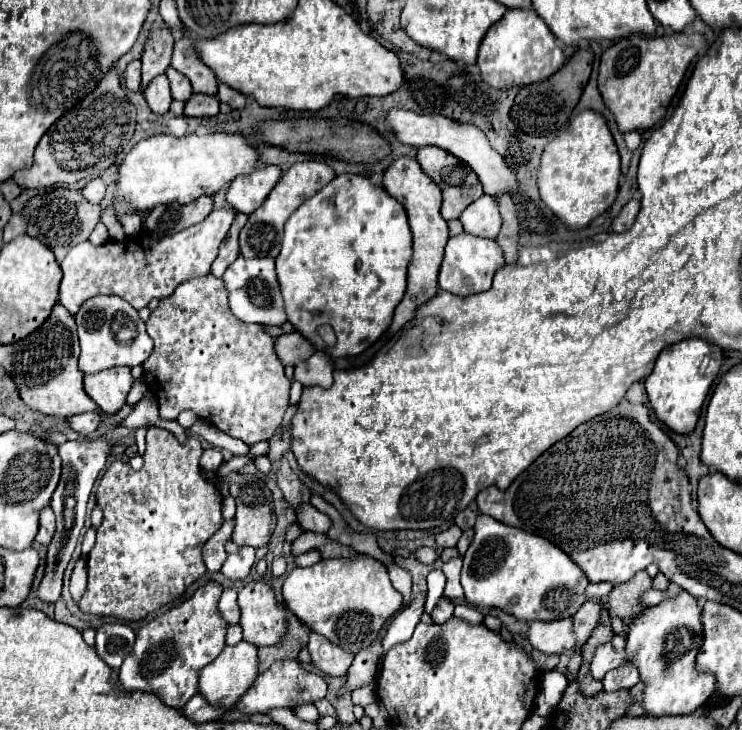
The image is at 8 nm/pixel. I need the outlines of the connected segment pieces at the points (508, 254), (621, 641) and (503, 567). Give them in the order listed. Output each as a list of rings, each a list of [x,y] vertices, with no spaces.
[[[497,196],[495,198],[503,216],[503,226],[501,232],[497,236],[497,244],[503,248],[505,252],[505,260],[507,264],[515,264],[515,258],[519,258],[519,218],[517,218],[517,210],[515,204],[509,196]]]
[[[615,634],[611,642],[597,648],[597,652],[593,656],[593,662],[591,662],[591,674],[593,674],[595,680],[603,680],[603,676],[609,670],[619,668],[619,666],[623,666],[627,662],[625,644],[627,644],[627,638]]]
[[[481,514],[475,524],[475,538],[463,556],[461,584],[465,588],[465,598],[469,604],[477,608],[501,608],[513,614],[517,620],[533,622],[573,616],[587,600],[585,588],[589,586],[589,580],[587,576],[583,576],[583,570],[561,548],[557,548],[549,540],[543,540],[543,536],[523,532],[521,528],[507,526],[491,516]]]

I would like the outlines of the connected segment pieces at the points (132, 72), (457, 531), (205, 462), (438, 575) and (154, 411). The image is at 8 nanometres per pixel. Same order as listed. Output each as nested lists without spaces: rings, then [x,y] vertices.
[[[131,60],[125,68],[125,86],[131,92],[137,92],[141,86],[141,62],[139,60]]]
[[[451,526],[449,530],[445,530],[445,532],[437,534],[437,544],[439,544],[441,548],[447,548],[447,546],[457,546],[457,542],[459,542],[461,534],[463,534],[463,530],[461,530],[459,526]]]
[[[207,448],[201,456],[201,468],[207,472],[215,472],[221,466],[221,462],[223,462],[223,456],[219,448]]]
[[[433,570],[433,572],[429,572],[429,576],[427,576],[428,590],[425,601],[425,612],[429,615],[442,597],[445,584],[446,577],[441,570]]]
[[[145,396],[135,407],[131,416],[124,420],[120,426],[127,428],[139,428],[141,426],[160,427],[173,432],[179,440],[185,440],[185,430],[175,420],[163,420],[159,416],[159,406],[153,396]]]

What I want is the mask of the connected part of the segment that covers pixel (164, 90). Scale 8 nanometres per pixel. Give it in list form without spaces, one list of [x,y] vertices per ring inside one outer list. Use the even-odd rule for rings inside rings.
[[[157,76],[145,90],[143,90],[143,96],[149,104],[149,108],[155,112],[155,114],[165,114],[169,110],[169,104],[171,104],[171,90],[169,90],[169,80],[167,76]]]

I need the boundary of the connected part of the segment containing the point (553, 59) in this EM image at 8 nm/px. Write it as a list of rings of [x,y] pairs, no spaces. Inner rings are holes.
[[[507,10],[503,20],[487,30],[477,56],[481,78],[493,88],[511,88],[541,82],[555,74],[563,62],[565,56],[561,46],[557,46],[555,34],[547,28],[535,10]]]

